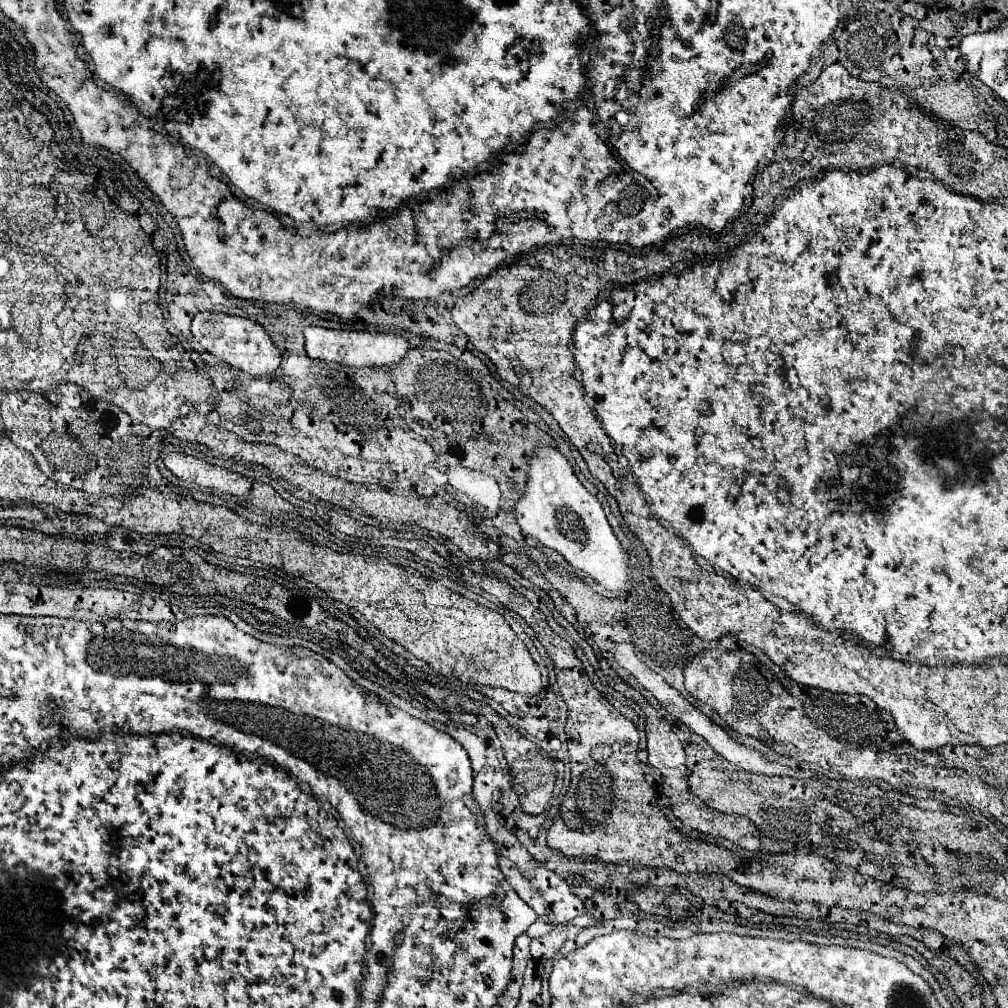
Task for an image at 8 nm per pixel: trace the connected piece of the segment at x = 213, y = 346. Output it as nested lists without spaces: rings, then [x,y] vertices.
[[[198,312],[192,320],[192,334],[202,344],[204,350],[218,356],[222,362],[232,364],[234,368],[252,374],[252,376],[266,376],[278,368],[282,362],[282,354],[276,348],[272,334],[258,322],[250,318],[230,316],[222,312]]]

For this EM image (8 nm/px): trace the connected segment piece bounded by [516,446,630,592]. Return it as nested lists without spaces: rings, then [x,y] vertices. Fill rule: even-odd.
[[[536,448],[528,460],[528,480],[516,504],[518,524],[544,546],[560,552],[574,568],[584,570],[612,592],[630,588],[628,554],[614,536],[606,514],[594,494],[576,478],[570,462],[556,448]]]

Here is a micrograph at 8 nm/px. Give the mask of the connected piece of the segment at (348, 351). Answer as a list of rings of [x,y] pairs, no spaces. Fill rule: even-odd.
[[[308,326],[304,330],[306,352],[310,358],[344,364],[350,368],[362,366],[386,366],[392,362],[400,362],[410,350],[410,342],[400,334],[384,334],[384,332],[356,332],[356,330],[332,330],[320,326]]]

